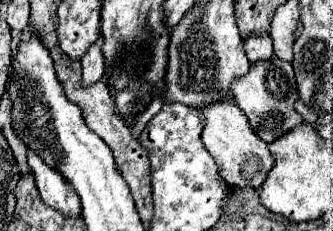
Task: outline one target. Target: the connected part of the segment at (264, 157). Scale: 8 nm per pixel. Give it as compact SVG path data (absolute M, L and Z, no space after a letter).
M233 99L229 101L219 101L219 103L209 103L207 107L201 107L199 113L205 115L205 127L201 133L203 145L215 159L219 167L219 175L233 187L241 189L259 189L267 177L267 173L273 167L273 155L269 151L269 145L261 141L253 129L249 127L249 121L245 113L237 107Z

